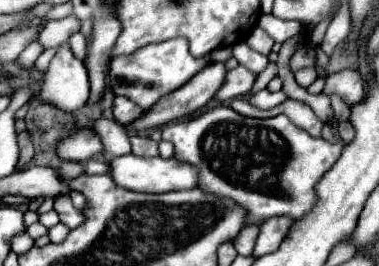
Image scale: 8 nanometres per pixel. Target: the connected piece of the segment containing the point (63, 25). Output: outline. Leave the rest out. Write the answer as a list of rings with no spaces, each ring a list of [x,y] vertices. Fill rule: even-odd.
[[[65,17],[65,19],[57,19],[57,21],[49,21],[39,37],[39,43],[47,47],[57,47],[61,43],[67,43],[69,41],[69,35],[77,33],[81,29],[79,25],[79,19],[77,17]]]

